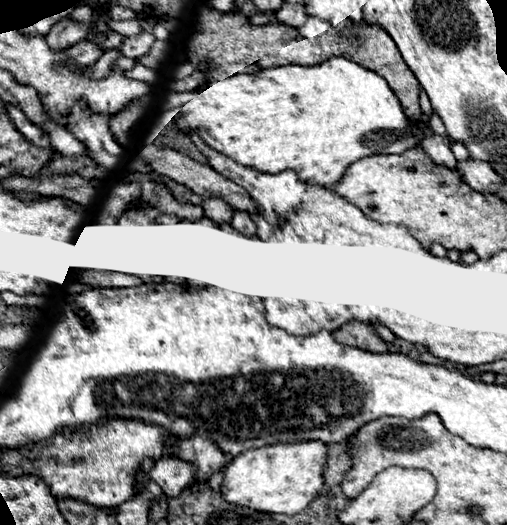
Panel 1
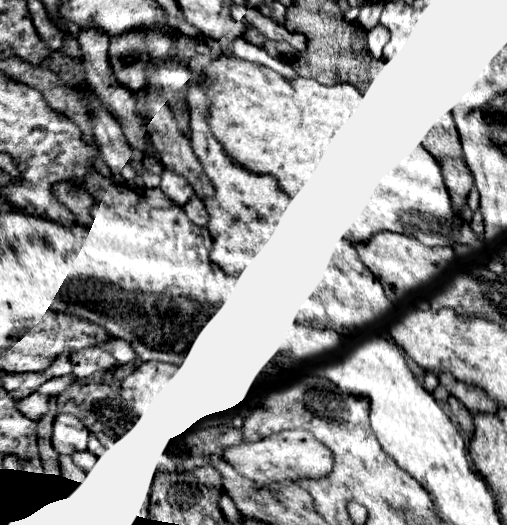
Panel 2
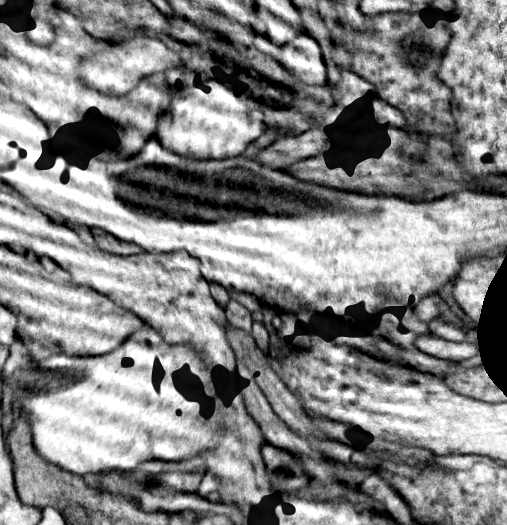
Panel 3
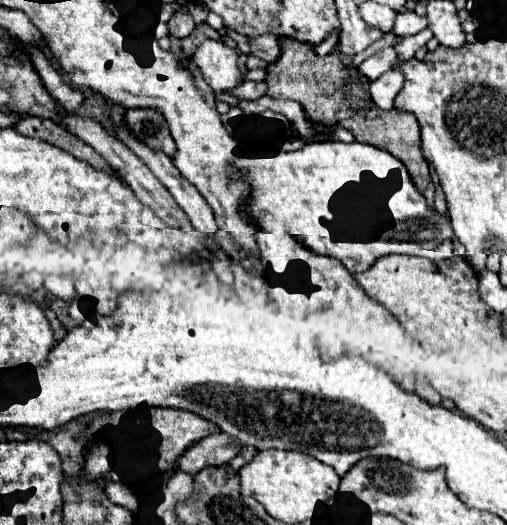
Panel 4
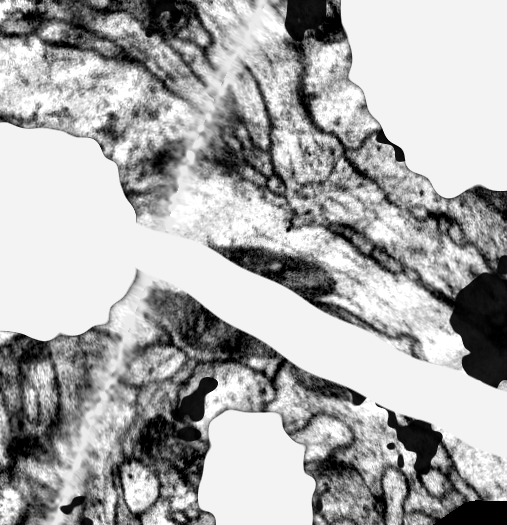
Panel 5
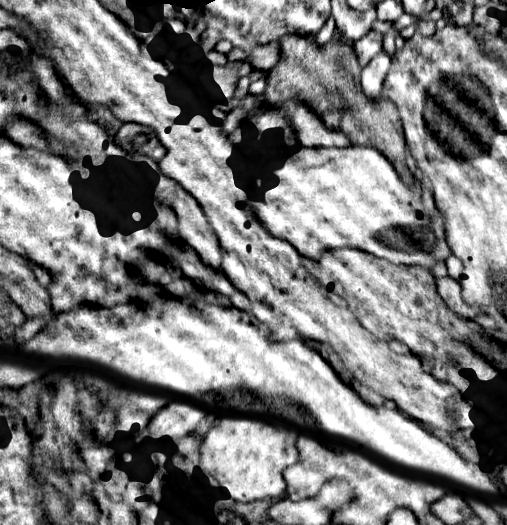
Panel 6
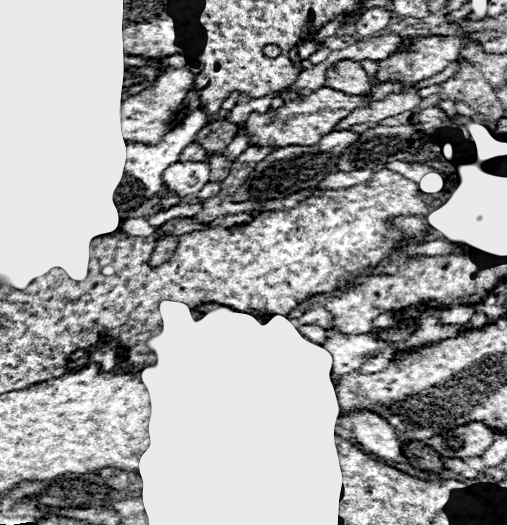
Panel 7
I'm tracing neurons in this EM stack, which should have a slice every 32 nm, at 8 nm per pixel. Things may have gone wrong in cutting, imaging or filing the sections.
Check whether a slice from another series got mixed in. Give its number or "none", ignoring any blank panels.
7

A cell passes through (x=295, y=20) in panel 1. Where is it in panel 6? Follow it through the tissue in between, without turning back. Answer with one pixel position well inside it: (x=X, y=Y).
(x=368, y=47)

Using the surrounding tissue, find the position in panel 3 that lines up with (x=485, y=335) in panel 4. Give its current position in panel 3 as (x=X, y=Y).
(x=9, y=284)

